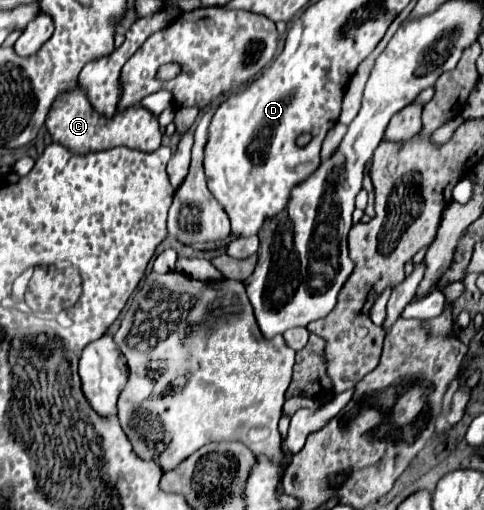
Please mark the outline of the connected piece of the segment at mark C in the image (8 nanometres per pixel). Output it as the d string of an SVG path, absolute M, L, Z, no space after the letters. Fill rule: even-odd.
M79 85L73 91L61 93L59 99L55 99L55 105L51 105L51 113L47 115L45 127L49 129L55 143L65 145L73 153L87 153L87 151L105 151L113 149L117 145L125 145L129 149L153 153L161 145L161 131L157 117L147 111L141 105L131 105L131 109L115 111L111 119L103 119L91 109L91 103L87 101L87 93L79 89Z

